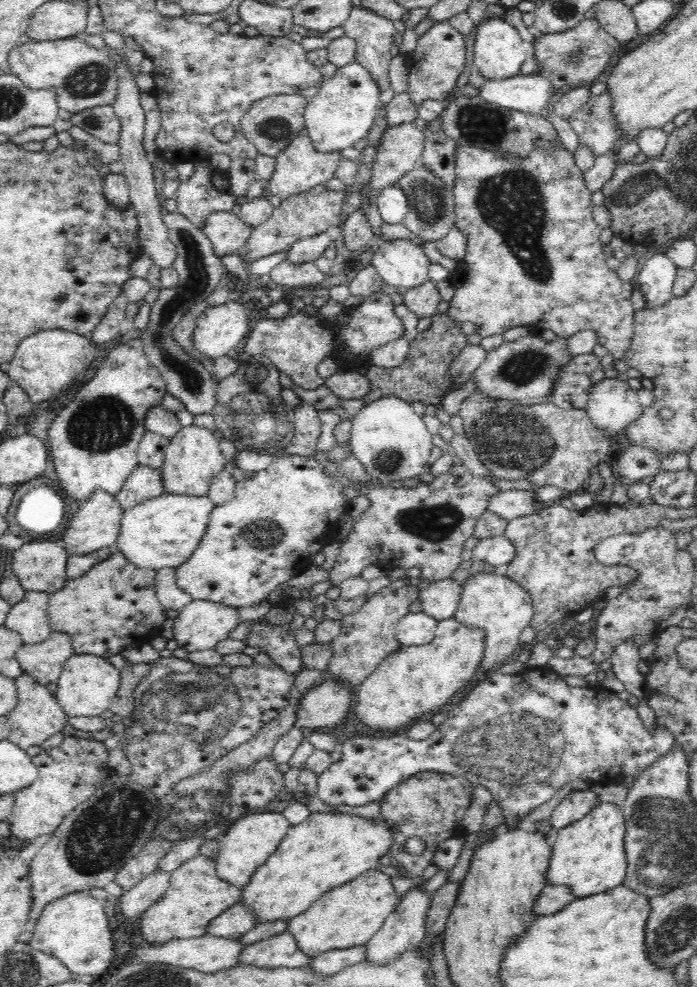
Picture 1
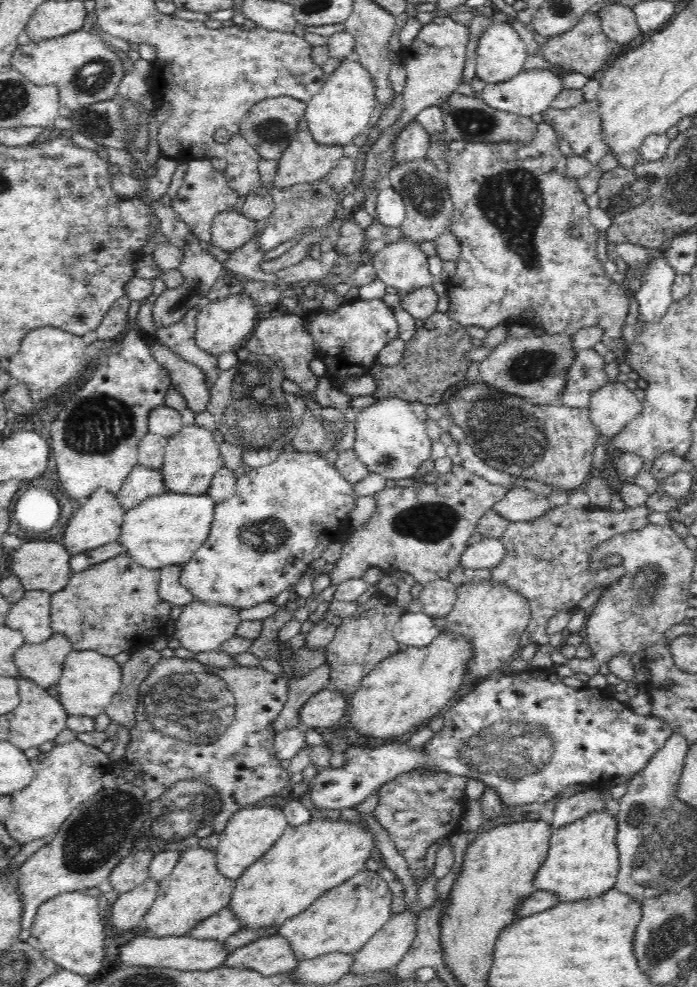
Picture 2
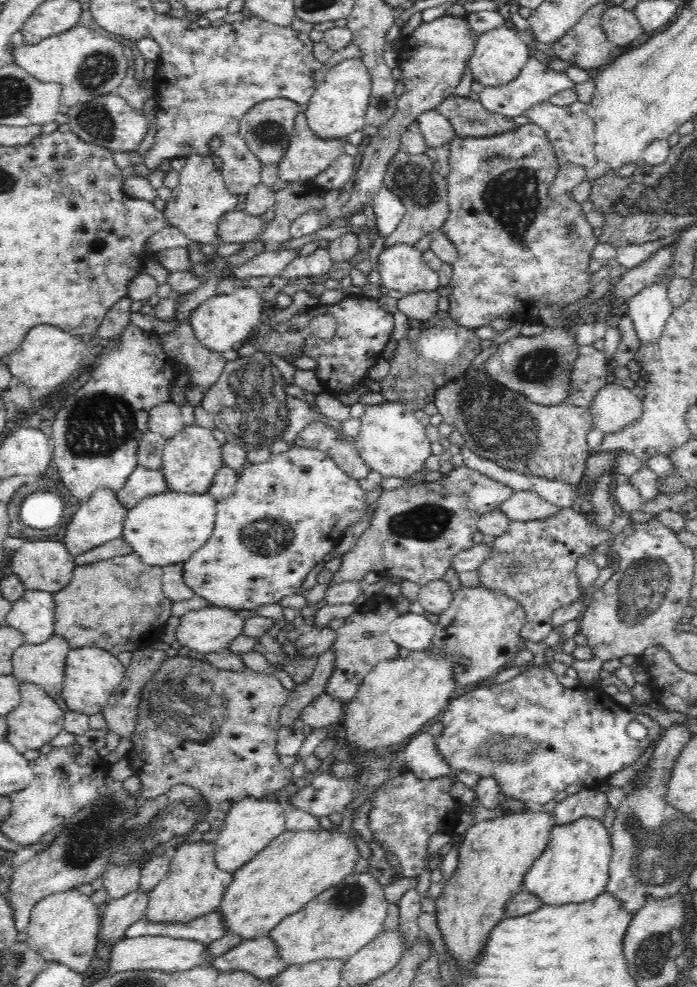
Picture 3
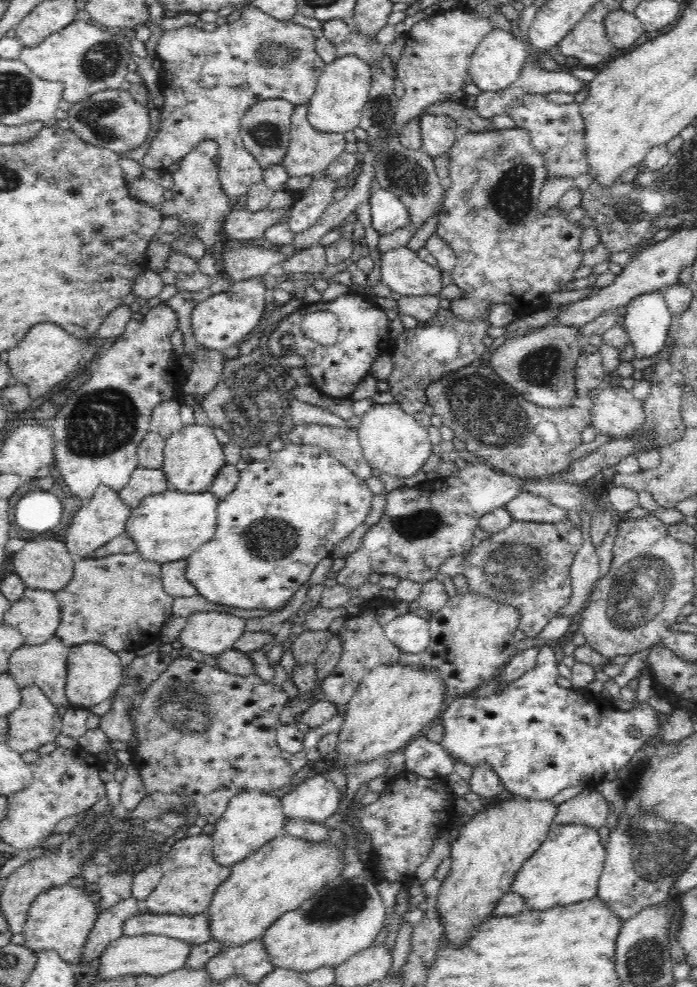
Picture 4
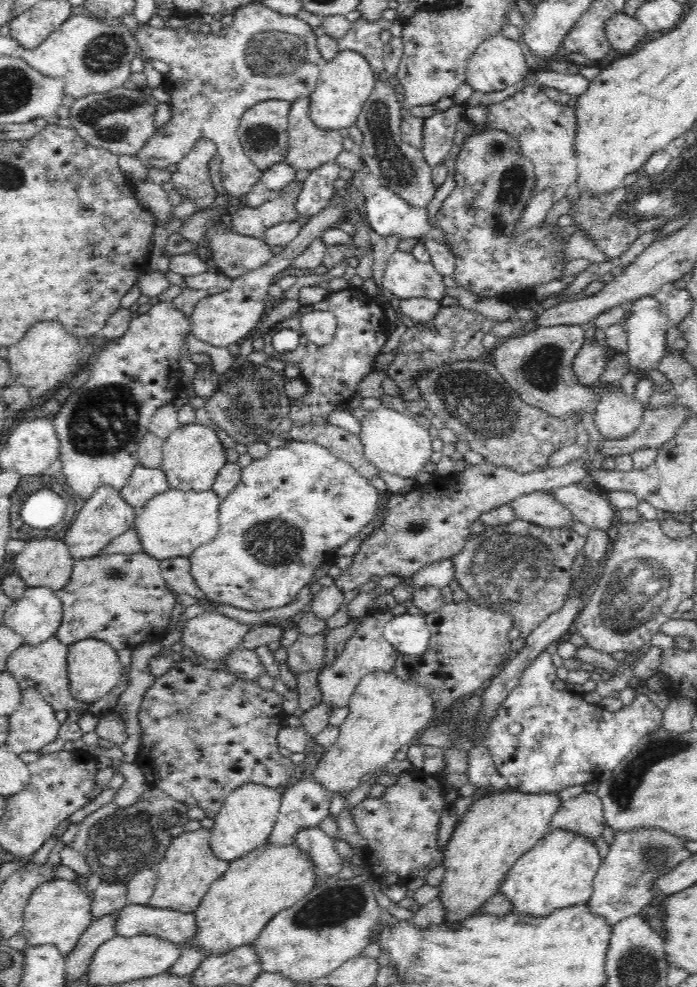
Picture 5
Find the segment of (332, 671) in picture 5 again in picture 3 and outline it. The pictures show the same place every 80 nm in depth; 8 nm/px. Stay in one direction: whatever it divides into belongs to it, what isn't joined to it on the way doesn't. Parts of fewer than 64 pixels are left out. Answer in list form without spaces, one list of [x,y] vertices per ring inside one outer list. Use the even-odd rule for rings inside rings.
[[[372,598],[366,604],[359,607],[350,616],[345,618],[344,626],[336,630],[335,641],[331,646],[336,653],[334,672],[325,688],[332,698],[344,702],[352,700],[357,693],[363,678],[378,664],[384,660],[396,660],[403,654],[401,646],[398,646],[388,634],[389,624],[398,618],[398,611],[392,606],[382,604],[382,598]]]

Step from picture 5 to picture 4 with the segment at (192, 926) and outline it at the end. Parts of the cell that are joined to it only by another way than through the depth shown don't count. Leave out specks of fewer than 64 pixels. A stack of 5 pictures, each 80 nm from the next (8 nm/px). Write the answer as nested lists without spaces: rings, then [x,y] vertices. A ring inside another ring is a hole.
[[[142,910],[134,916],[124,921],[123,936],[141,936],[141,935],[161,935],[168,936],[178,941],[191,943],[192,945],[202,944],[212,940],[210,933],[210,920],[208,915],[204,913],[190,915],[173,915],[170,913],[151,913],[148,910]]]

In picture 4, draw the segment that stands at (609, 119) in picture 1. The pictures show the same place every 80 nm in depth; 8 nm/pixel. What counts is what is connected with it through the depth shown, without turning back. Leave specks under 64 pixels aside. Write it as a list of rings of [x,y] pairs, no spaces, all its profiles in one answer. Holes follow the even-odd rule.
[[[528,93],[518,97],[505,116],[514,121],[516,128],[525,128],[530,135],[531,145],[545,160],[547,180],[572,177],[576,179],[588,170],[585,159],[585,122],[579,103],[558,104],[545,94]]]

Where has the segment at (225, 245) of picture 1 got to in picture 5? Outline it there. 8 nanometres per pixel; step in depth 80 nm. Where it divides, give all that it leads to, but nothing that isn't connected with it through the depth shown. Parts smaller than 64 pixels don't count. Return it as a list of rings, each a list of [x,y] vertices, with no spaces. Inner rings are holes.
[[[294,181],[282,188],[275,199],[268,199],[259,207],[242,207],[232,215],[232,230],[243,235],[264,239],[265,232],[276,223],[296,221],[296,200],[302,181]]]

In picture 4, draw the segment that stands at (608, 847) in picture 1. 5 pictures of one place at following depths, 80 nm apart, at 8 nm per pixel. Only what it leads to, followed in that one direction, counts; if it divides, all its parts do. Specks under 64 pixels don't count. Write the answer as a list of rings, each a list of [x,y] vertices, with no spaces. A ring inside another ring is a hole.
[[[554,825],[548,838],[541,844],[540,850],[532,854],[530,859],[524,862],[520,872],[516,873],[510,892],[523,896],[527,910],[544,912],[548,908],[576,904],[583,900],[595,898],[598,890],[598,881],[604,870],[607,850],[602,846],[600,836],[596,829],[584,825]]]

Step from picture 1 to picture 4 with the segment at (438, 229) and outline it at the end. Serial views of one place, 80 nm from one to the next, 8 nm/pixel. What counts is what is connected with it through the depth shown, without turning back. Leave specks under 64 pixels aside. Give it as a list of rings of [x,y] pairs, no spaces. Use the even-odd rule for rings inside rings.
[[[380,65],[372,66],[370,72],[372,73],[372,88],[359,127],[368,133],[365,142],[369,150],[377,152],[375,180],[381,188],[398,196],[410,213],[410,222],[404,228],[398,228],[389,235],[379,236],[377,250],[382,255],[394,248],[406,247],[408,240],[416,234],[422,224],[435,212],[439,214],[445,201],[446,191],[442,189],[445,182],[437,175],[433,159],[422,150],[417,151],[405,147],[400,143],[399,136],[392,133],[392,123],[399,106],[399,98],[394,95],[394,76],[382,73]]]

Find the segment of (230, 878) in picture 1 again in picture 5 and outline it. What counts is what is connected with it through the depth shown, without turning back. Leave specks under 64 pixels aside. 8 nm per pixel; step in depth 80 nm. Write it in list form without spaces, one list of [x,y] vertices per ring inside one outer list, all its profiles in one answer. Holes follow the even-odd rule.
[[[260,783],[241,784],[236,791],[230,792],[211,829],[211,850],[214,855],[220,860],[232,862],[266,844],[278,820],[281,794],[279,788],[269,788]]]

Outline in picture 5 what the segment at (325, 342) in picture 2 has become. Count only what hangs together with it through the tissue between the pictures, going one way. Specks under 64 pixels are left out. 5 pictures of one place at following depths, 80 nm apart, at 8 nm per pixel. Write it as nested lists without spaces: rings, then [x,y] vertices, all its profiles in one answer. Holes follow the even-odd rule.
[[[348,286],[338,292],[329,293],[324,300],[316,304],[301,305],[297,312],[281,324],[274,325],[264,335],[263,351],[289,367],[297,368],[302,373],[302,381],[308,387],[308,392],[302,398],[291,400],[289,415],[293,426],[301,427],[308,423],[326,424],[332,412],[348,406],[356,396],[360,382],[373,373],[376,357],[389,336],[389,325],[385,310],[378,301],[364,293],[360,287]],[[316,310],[332,312],[338,321],[336,336],[328,346],[313,345],[302,333],[302,316]],[[281,328],[296,331],[300,335],[300,344],[296,350],[280,354],[273,348],[272,338]]]

